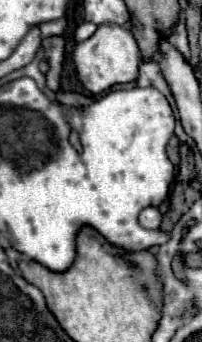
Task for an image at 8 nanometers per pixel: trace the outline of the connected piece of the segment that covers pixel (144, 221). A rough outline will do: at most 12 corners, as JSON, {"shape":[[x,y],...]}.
{"shape":[[146,207],[140,213],[140,225],[144,229],[160,227],[160,211]]}

